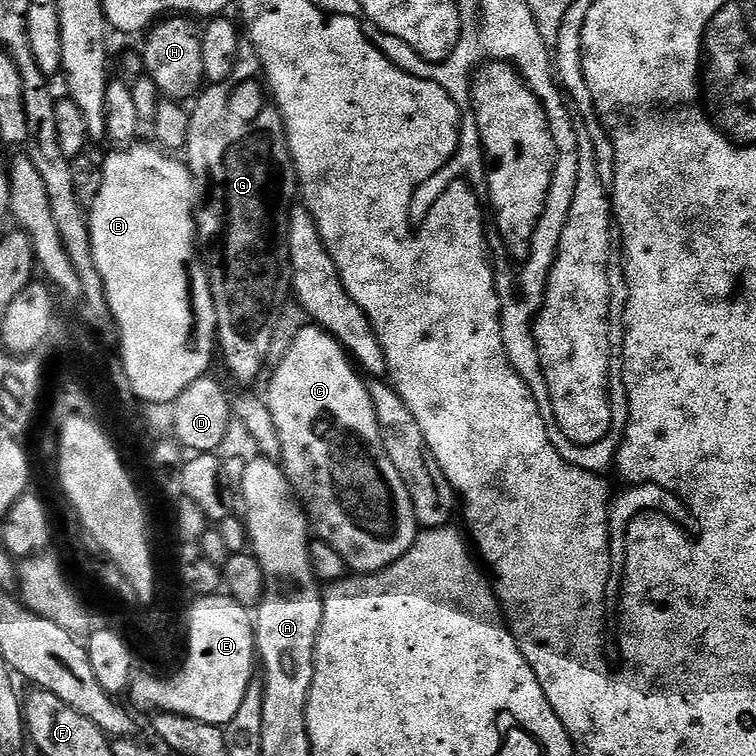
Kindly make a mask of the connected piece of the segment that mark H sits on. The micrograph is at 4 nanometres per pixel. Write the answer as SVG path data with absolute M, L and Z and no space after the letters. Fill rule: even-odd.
M180 14L161 19L147 33L142 51L143 71L157 84L161 97L177 102L191 101L206 84L198 28L192 24L191 19Z

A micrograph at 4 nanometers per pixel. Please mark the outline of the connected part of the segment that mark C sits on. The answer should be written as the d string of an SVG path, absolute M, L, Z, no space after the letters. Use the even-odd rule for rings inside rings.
M319 326L300 331L275 368L266 399L270 414L274 414L274 426L278 426L279 463L308 514L311 531L334 546L353 573L388 568L410 550L418 535L418 525L410 494L384 449L365 377L344 347Z

